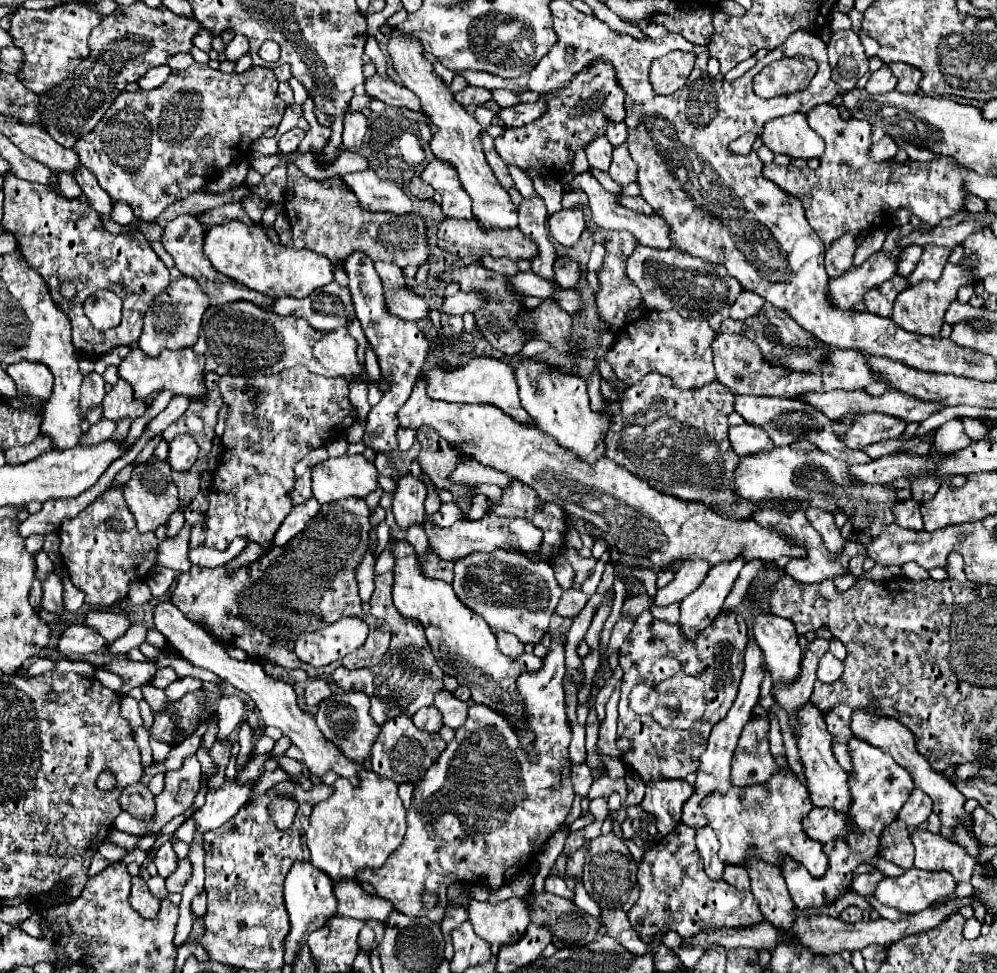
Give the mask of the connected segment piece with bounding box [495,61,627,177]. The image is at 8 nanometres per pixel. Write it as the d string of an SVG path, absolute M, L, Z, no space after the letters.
M593 61L591 65L587 65L583 71L579 71L569 85L557 89L557 91L549 91L543 93L539 97L539 101L547 103L547 111L535 119L535 123L523 125L523 127L509 127L505 129L497 139L495 139L495 149L497 153L503 157L503 161L507 165L515 165L519 169L523 169L529 177L535 175L545 175L545 177L561 177L567 169L567 165L571 165L573 155L577 149L585 147L589 141L605 135L607 131L607 119L611 121L623 121L625 119L625 91L619 85L617 77L615 77L615 67L607 61Z

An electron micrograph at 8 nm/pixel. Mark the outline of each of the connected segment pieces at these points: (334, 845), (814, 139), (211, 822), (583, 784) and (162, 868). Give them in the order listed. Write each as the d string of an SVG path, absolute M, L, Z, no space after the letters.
M363 771L361 775L359 787L339 777L333 785L335 793L327 801L317 803L311 813L311 825L307 829L311 863L331 875L333 881L355 879L363 869L381 867L401 845L407 831L405 807L397 793L397 785L373 771Z
M805 113L771 119L761 133L761 141L775 155L785 153L791 157L811 159L821 157L823 153L823 139L809 127Z
M225 781L221 789L207 791L205 805L175 831L175 837L179 841L191 845L193 837L197 833L205 835L207 831L221 827L249 801L251 787L253 787L253 783L241 787L235 781Z
M583 763L583 765L573 765L571 767L571 779L573 779L573 789L575 793L579 795L587 795L589 793L589 787L593 783L593 775L591 775L591 769Z
M169 843L161 845L157 855L155 855L155 865L159 869L159 875L161 877L167 877L171 875L171 871L175 871L175 863L177 863L177 855L173 851L173 847Z

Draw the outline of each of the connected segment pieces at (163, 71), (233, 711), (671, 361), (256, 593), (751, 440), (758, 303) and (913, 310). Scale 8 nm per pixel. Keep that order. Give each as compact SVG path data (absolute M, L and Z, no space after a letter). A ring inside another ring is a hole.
M169 65L151 67L151 71L147 71L147 75L143 79L139 79L139 87L141 89L157 89L167 81L169 75L171 75L171 67Z
M229 695L229 697L221 697L217 701L217 713L219 713L219 732L218 739L223 740L229 733L247 717L247 703L237 697L237 695Z
M649 311L641 319L629 323L629 335L617 335L605 359L625 385L635 385L647 373L657 371L669 377L677 389L689 391L715 381L713 339L715 333L707 321L683 319L675 311Z
M341 499L341 501L325 503L321 507L321 511L305 525L305 529L299 535L295 535L289 543L285 543L283 547L271 545L269 551L265 555L261 555L257 561L253 561L245 567L239 567L233 573L227 573L227 565L215 567L215 569L191 565L189 571L179 573L171 601L181 611L187 611L189 619L193 623L199 623L199 627L203 627L223 647L239 647L239 649L247 651L247 655L253 657L255 661L271 661L271 663L279 663L281 667L287 667L287 669L299 667L299 669L305 669L311 677L325 677L325 675L333 673L339 665L345 665L349 669L373 667L387 653L391 631L389 631L387 623L385 623L385 627L379 627L381 619L367 617L367 615L363 615L363 609L361 609L355 569L361 565L363 555L369 549L369 529L371 529L369 507L367 507L365 499ZM341 617L361 617L363 621L369 623L371 631L369 631L369 637L363 643L363 647L359 647L353 655L347 655L321 669L315 669L315 667L303 663L295 655L295 649L293 649L295 633L323 629L327 625L333 625Z
M739 425L739 427L729 427L729 439L731 447L739 457L749 457L759 451L771 451L775 445L771 443L771 437L755 425Z
M743 291L743 293L737 297L735 305L731 307L731 319L743 321L743 319L755 315L755 311L759 311L759 309L763 307L763 303L765 303L763 297L755 295L755 293L751 293L751 291Z
M947 263L943 269L943 275L939 281L921 281L913 287L907 287L905 291L901 291L895 299L893 305L893 315L891 321L895 325L899 325L905 331L917 333L917 335L929 335L929 337L939 337L941 325L945 321L945 311L947 307L957 299L957 291L959 287L965 285L975 285L977 277L973 275L973 269L961 265L961 263Z

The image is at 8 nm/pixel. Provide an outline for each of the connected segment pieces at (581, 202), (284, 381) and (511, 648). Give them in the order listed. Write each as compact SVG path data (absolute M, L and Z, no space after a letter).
M581 190L565 193L561 201L563 208L572 208L574 206L589 206L588 197Z
M297 366L277 375L225 375L219 379L223 401L229 405L229 419L221 437L223 455L209 485L209 509L205 515L207 539L203 547L227 549L227 545L243 535L249 541L269 545L277 527L293 509L291 491L295 487L295 465L309 451L327 445L333 437L343 435L357 419L357 409L349 401L345 377L323 377Z
M497 633L497 641L499 641L499 649L509 657L517 657L523 653L523 643L519 643L519 639L515 639L515 635L499 635Z

